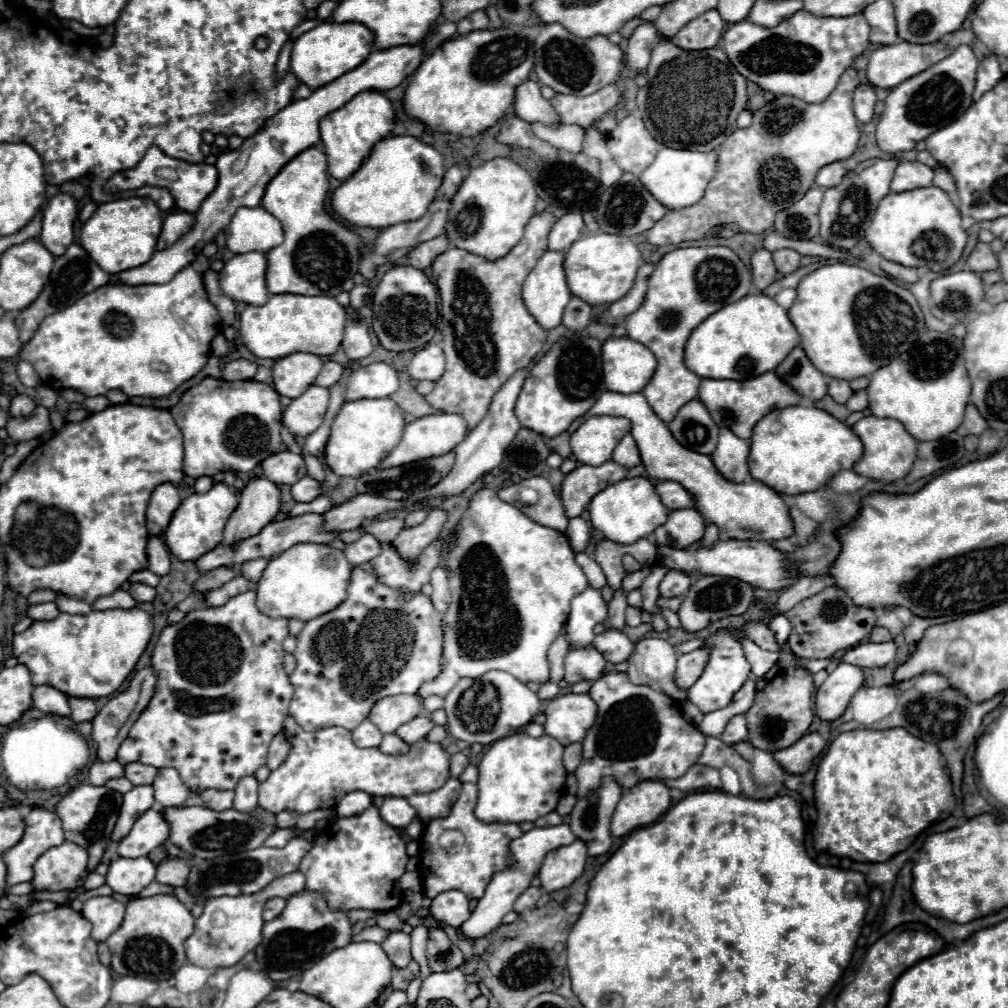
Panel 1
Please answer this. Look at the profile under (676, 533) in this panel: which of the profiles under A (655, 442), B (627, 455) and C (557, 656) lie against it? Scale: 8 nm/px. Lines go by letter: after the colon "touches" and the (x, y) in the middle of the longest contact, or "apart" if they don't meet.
A: touches (701, 514)
B: apart
C: apart

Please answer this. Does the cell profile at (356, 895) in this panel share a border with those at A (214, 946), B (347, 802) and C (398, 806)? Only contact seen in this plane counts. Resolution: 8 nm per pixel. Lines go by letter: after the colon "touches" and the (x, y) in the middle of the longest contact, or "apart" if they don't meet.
A: touches (304, 876)
B: touches (357, 814)
C: touches (385, 820)

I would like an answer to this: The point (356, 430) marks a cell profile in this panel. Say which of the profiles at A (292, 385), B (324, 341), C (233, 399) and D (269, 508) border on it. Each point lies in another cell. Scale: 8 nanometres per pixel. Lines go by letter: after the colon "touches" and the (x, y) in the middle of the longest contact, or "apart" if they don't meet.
A: apart
B: apart
C: apart
D: apart

